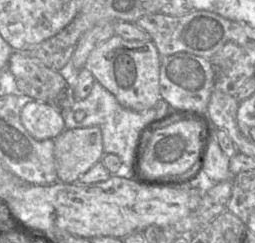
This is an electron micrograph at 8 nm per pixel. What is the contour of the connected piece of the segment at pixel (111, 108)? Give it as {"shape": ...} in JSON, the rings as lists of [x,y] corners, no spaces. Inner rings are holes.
{"shape":[[[95,80],[91,93],[85,99],[76,100],[68,112],[61,112],[61,114],[64,117],[65,129],[99,127],[102,133],[104,154],[113,153],[117,155],[122,164],[131,168],[137,135],[147,122],[155,118],[156,108],[153,107],[141,112],[125,108],[112,93]],[[79,110],[86,113],[85,119],[81,122],[77,122],[74,118],[75,112]]]}

